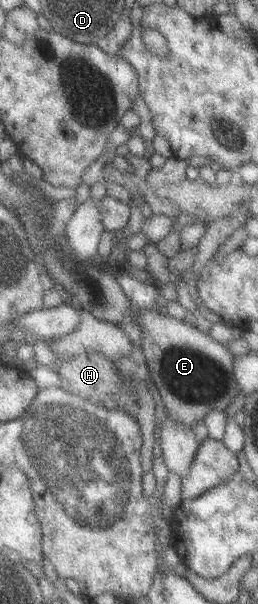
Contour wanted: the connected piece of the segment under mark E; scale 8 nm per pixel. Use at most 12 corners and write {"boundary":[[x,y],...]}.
{"boundary":[[143,310],[148,373],[191,427],[237,395],[233,355],[186,320]]}

